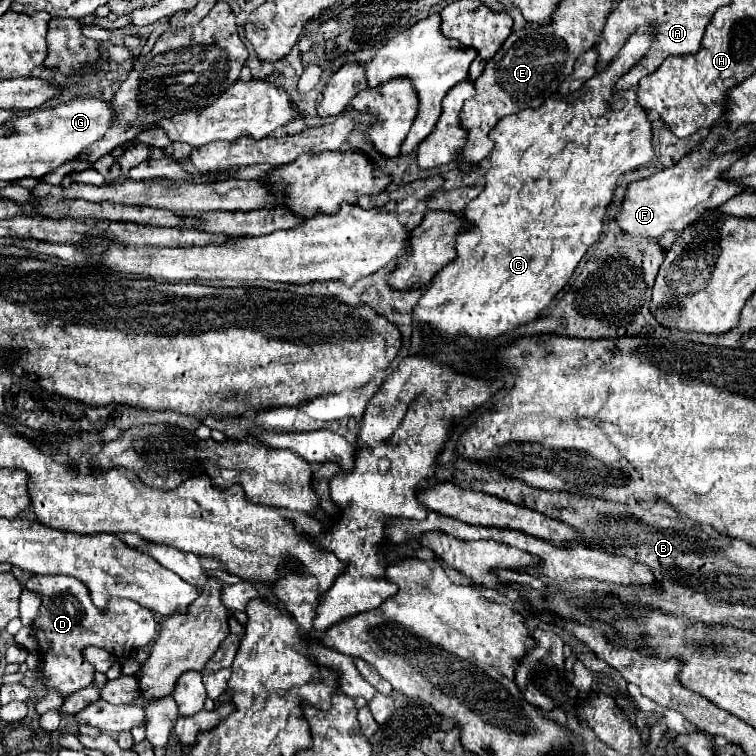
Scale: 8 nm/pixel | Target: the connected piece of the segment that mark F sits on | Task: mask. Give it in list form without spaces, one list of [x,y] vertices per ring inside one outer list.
[[[725,123],[715,125],[711,129],[709,137],[701,143],[701,149],[695,149],[693,153],[683,157],[677,165],[657,171],[657,173],[649,175],[647,179],[641,179],[627,187],[621,209],[615,215],[617,225],[623,229],[623,233],[627,233],[631,237],[659,237],[665,231],[681,233],[685,227],[695,223],[697,217],[703,215],[705,211],[713,211],[727,199],[739,195],[743,191],[743,187],[723,181],[721,173],[727,171],[743,155],[743,151],[715,155],[713,145],[715,145],[715,141],[721,141],[721,137],[723,137],[723,141],[735,141],[741,137],[751,139],[749,135],[751,133],[747,133],[747,129],[731,131]]]

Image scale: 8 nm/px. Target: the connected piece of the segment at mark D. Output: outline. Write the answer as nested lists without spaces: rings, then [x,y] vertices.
[[[31,575],[27,579],[27,587],[43,595],[43,605],[35,619],[35,629],[37,633],[41,633],[37,635],[41,665],[33,683],[37,701],[49,687],[57,689],[61,697],[67,697],[93,683],[94,667],[81,657],[81,651],[87,645],[103,647],[117,659],[123,659],[133,651],[145,647],[157,631],[153,613],[143,609],[141,605],[135,605],[135,601],[111,601],[111,605],[107,605],[107,609],[99,613],[99,609],[95,609],[91,601],[89,591],[75,577]]]

